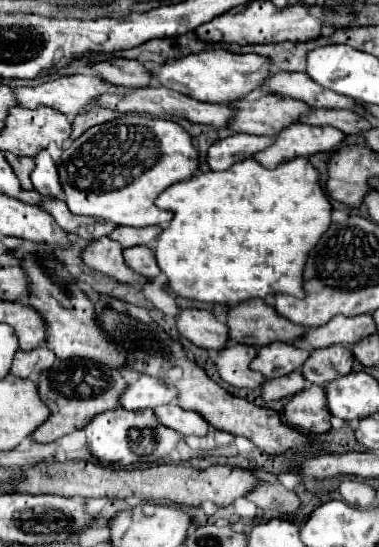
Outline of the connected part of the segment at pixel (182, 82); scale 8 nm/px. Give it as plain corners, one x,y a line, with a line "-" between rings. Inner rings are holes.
203,50
197,54
189,54
181,60
169,62
159,70
153,70
153,78
173,88
181,94
187,94
191,98
203,100
203,102
235,102
237,98
245,98
245,94
263,88
265,80
273,74
271,60
267,56
259,54
233,54
225,50

